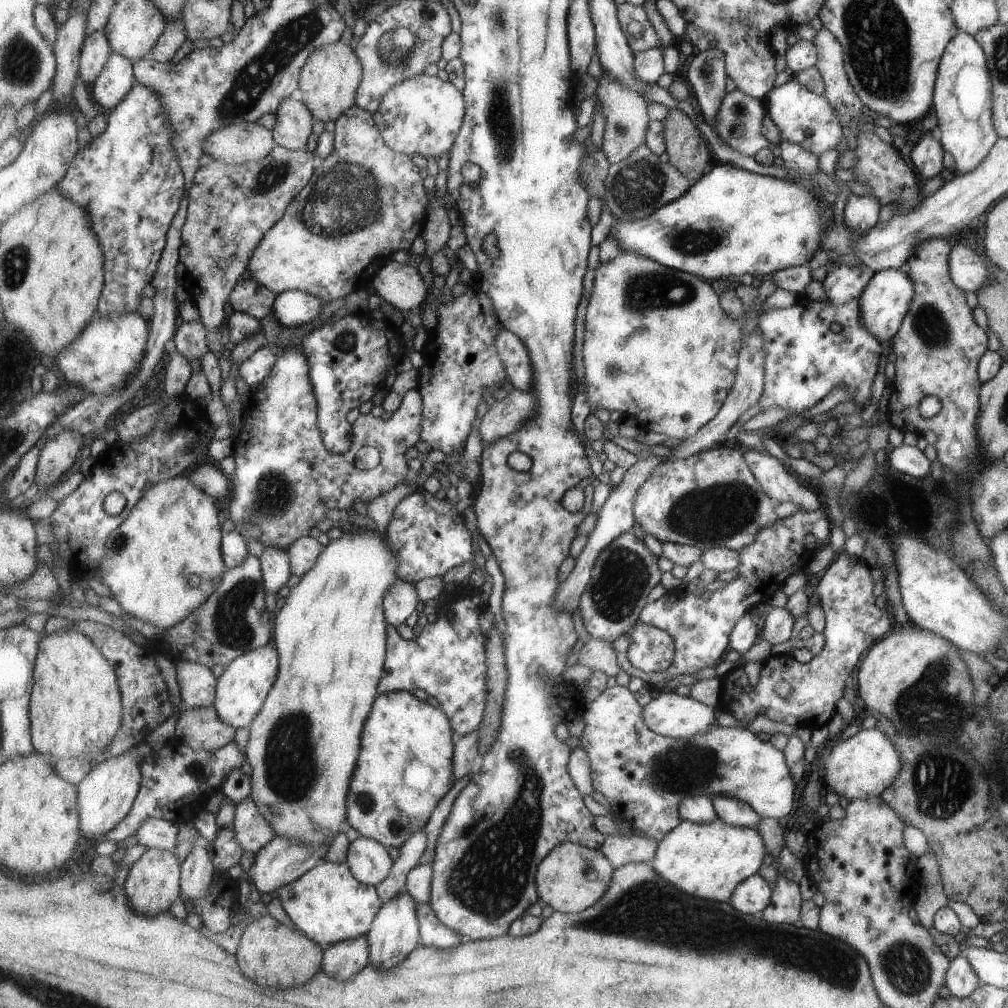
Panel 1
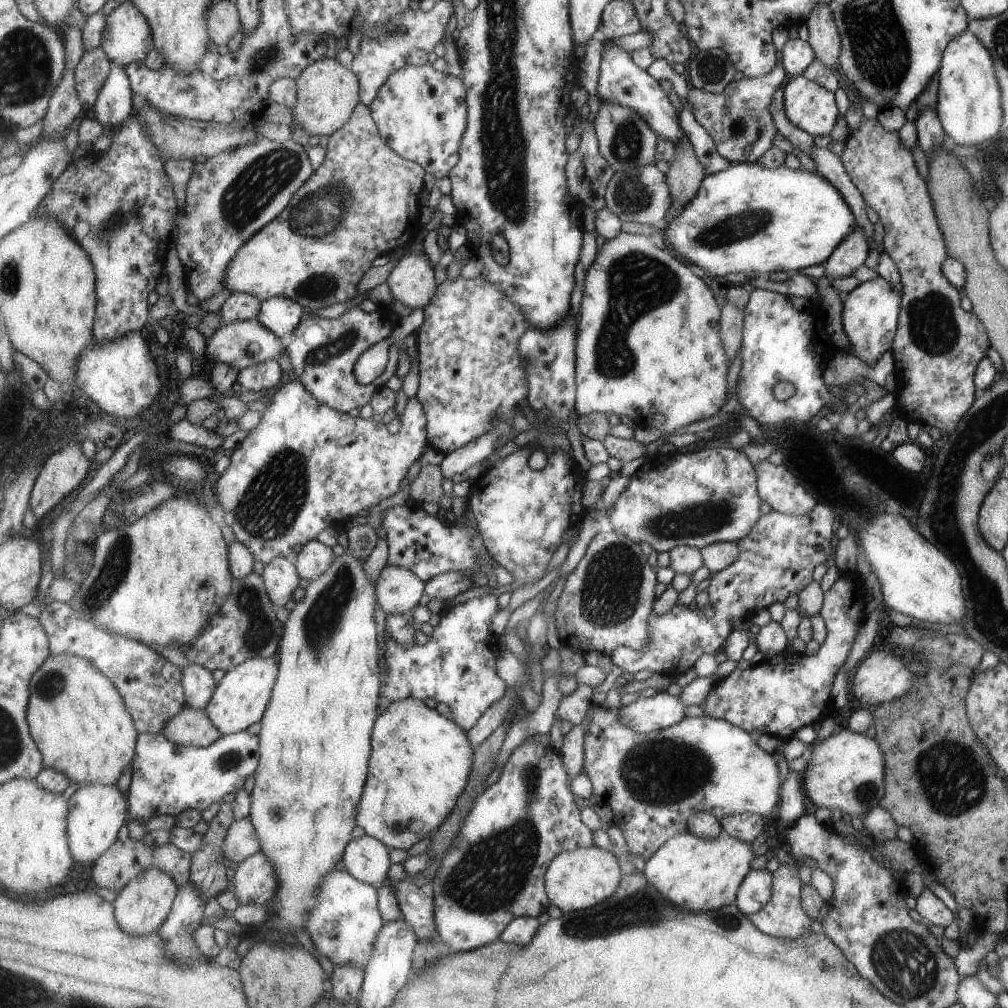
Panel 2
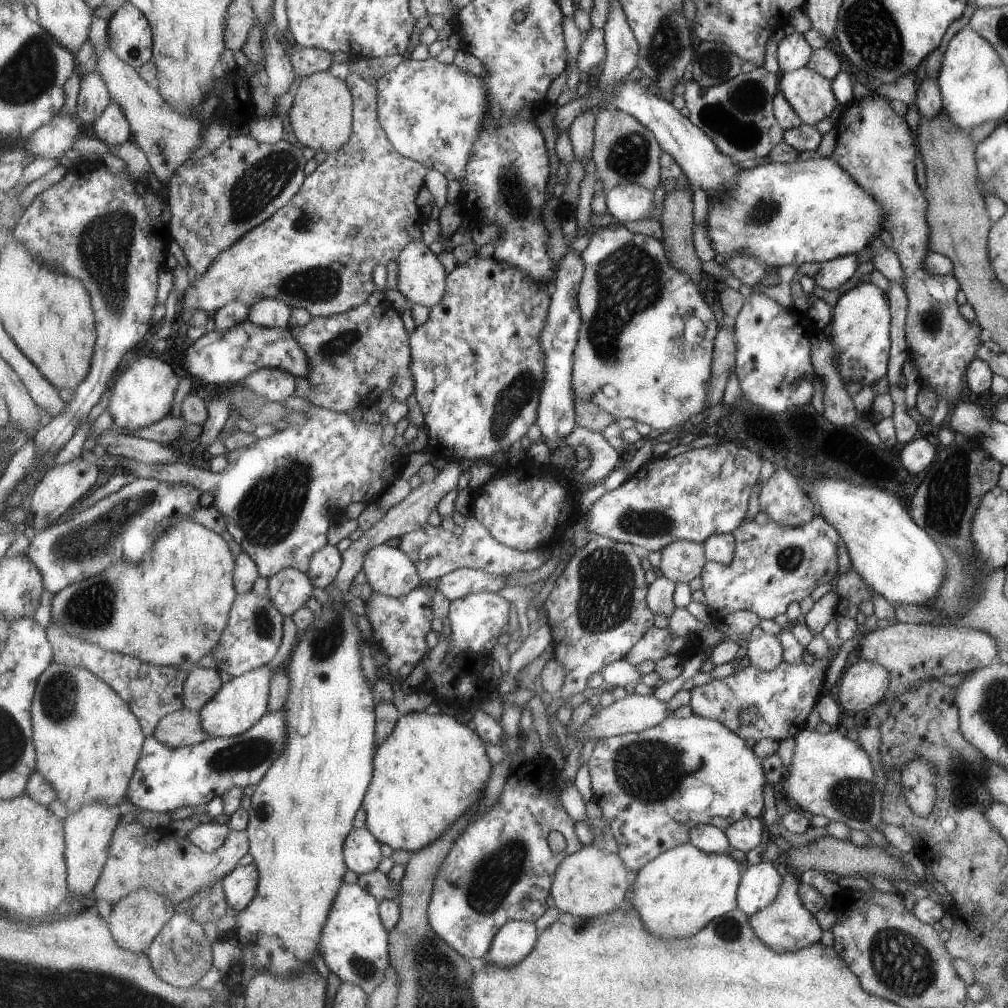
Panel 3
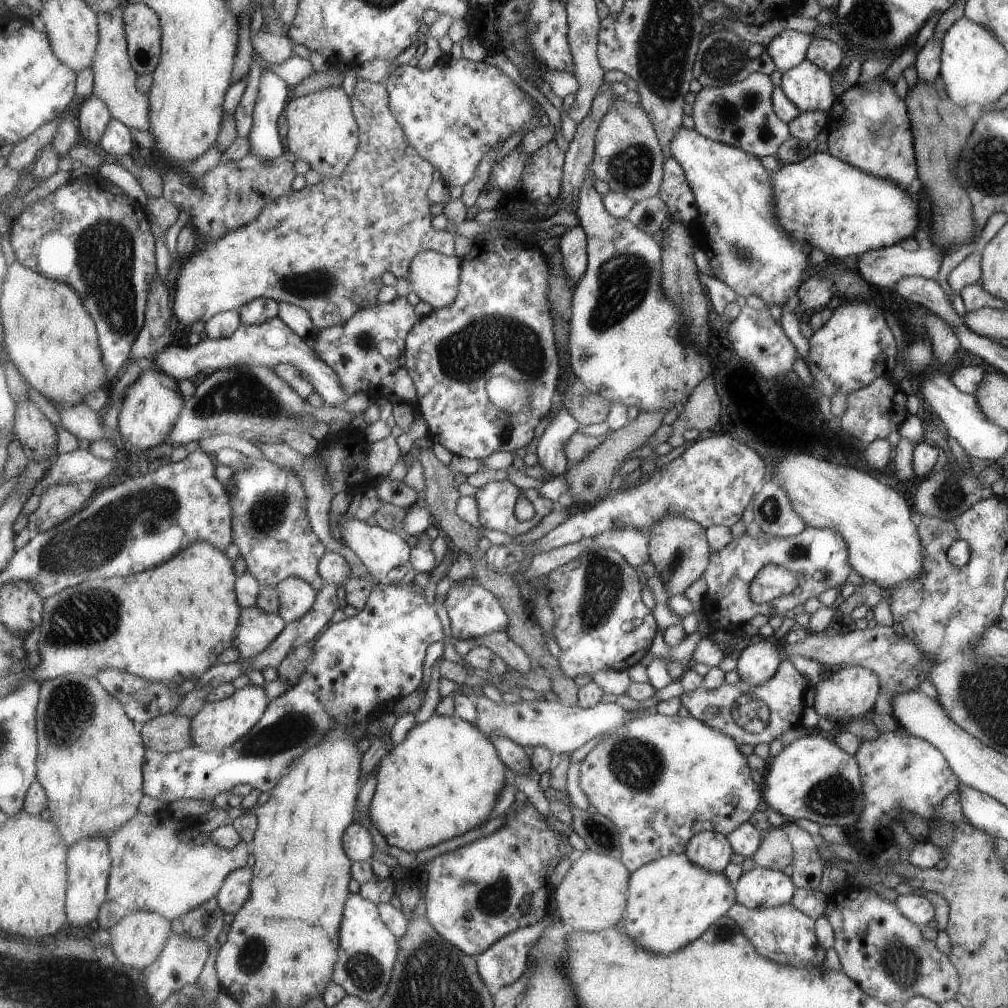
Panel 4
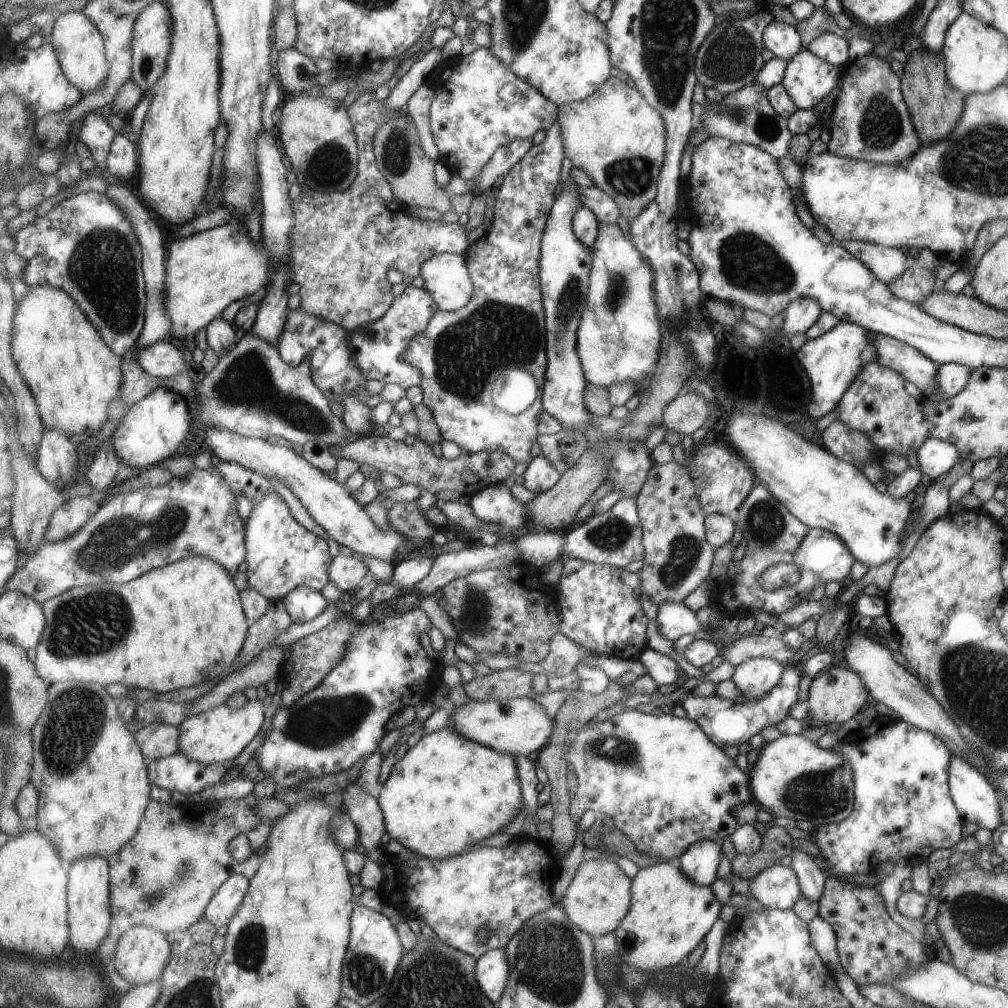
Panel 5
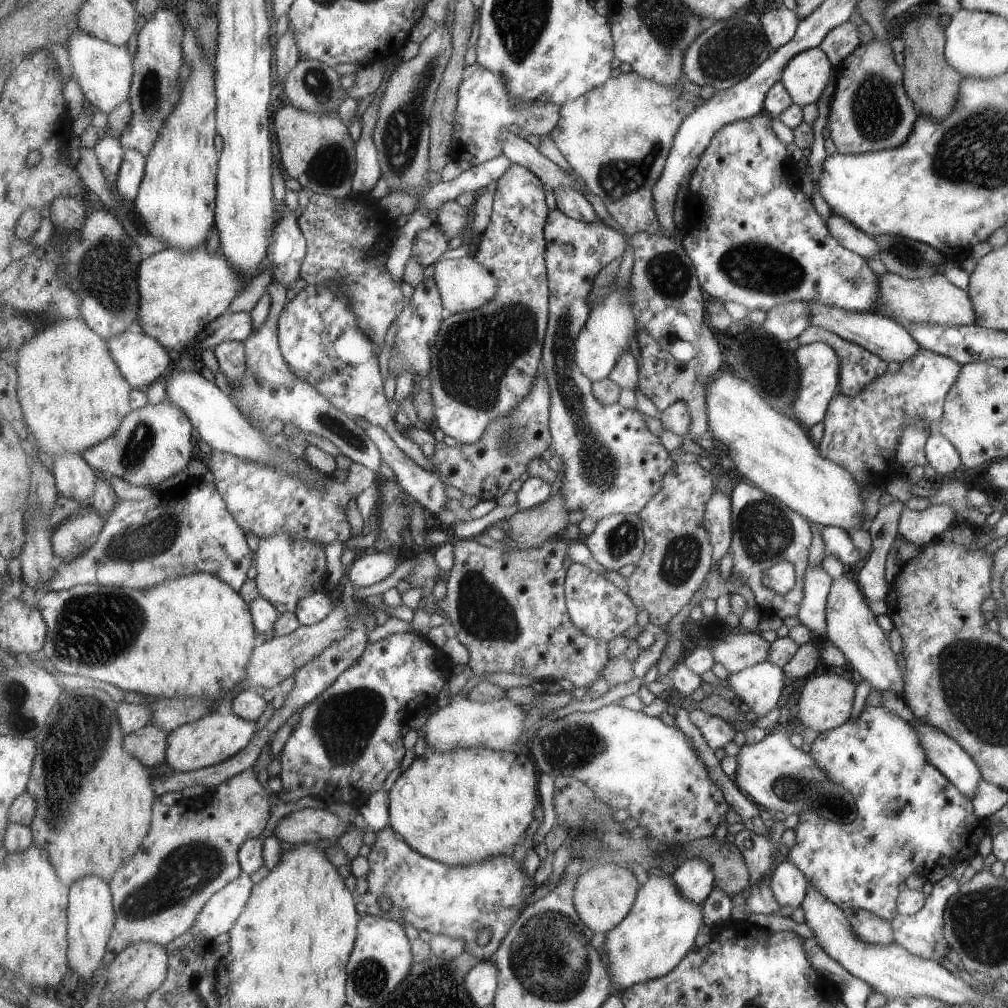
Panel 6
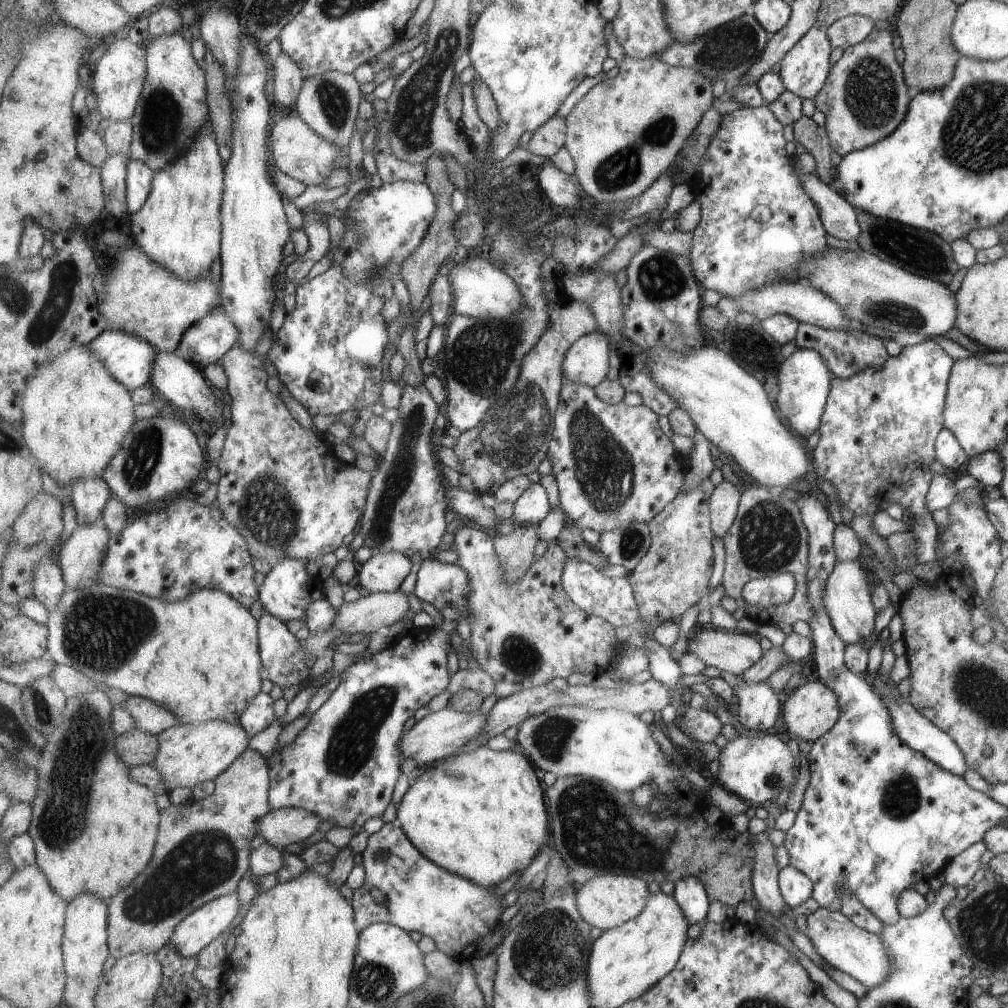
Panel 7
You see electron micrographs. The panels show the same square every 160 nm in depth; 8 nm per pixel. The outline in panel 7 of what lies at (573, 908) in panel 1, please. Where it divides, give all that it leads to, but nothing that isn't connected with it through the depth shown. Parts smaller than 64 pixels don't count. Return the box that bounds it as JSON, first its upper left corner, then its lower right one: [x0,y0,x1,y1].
[576,873,653,932]

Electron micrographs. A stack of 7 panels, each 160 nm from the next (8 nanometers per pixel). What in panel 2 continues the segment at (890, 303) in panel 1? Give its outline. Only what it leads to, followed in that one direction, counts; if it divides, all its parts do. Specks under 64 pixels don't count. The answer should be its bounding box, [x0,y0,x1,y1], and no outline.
[841,276,901,367]

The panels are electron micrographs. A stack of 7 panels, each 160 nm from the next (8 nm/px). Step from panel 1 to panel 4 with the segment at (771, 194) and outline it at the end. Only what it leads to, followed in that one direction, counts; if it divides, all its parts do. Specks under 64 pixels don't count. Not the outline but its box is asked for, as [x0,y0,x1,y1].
[771,150,921,259]

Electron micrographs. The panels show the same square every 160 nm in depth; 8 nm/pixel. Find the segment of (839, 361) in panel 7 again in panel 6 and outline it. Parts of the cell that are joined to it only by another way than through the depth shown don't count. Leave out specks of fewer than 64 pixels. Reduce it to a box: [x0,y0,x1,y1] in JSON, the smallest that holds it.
[796,325,887,397]

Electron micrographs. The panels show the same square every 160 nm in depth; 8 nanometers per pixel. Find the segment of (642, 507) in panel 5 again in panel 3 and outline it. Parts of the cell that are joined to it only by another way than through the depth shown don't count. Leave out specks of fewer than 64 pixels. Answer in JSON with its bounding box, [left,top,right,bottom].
[660,539,709,584]

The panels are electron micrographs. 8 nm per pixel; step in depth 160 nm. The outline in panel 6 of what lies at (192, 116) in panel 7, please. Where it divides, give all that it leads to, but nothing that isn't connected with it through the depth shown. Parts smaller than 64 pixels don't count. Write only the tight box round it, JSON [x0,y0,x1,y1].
[95,8,186,191]

